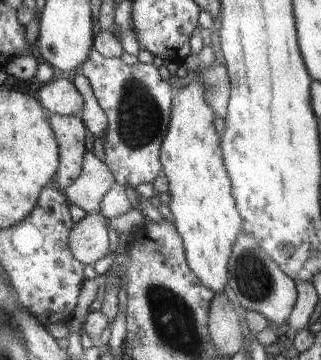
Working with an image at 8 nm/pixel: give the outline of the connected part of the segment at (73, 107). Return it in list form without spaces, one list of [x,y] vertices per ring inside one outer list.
[[[57,74],[38,90],[38,102],[48,112],[57,115],[80,117],[83,109],[83,98],[72,80]]]

